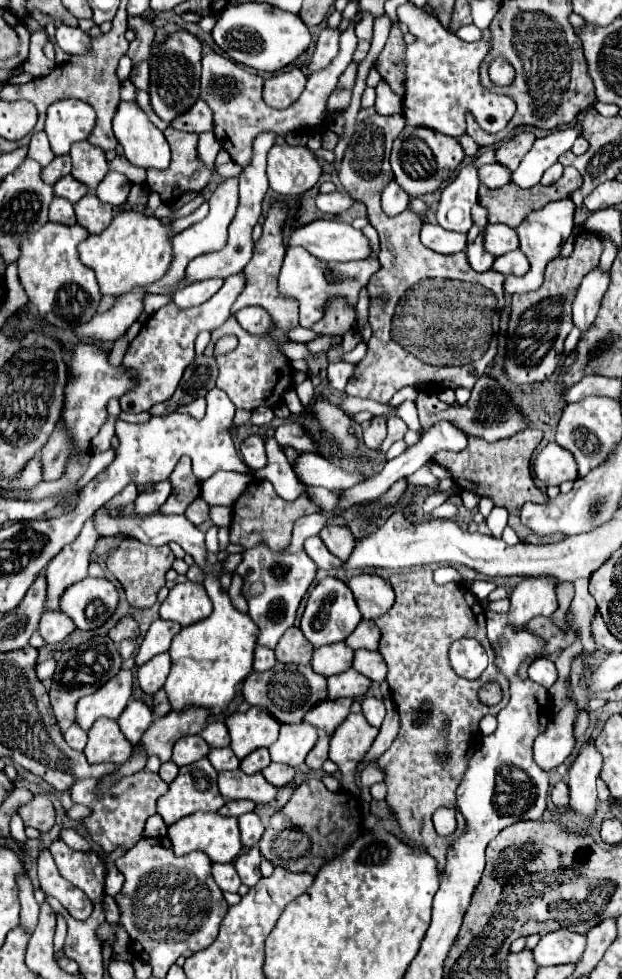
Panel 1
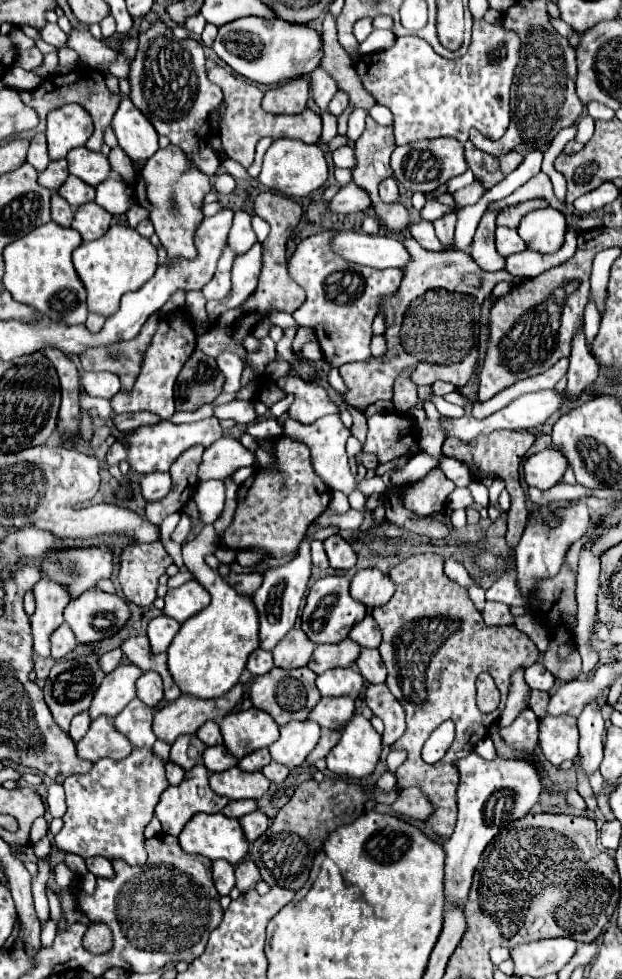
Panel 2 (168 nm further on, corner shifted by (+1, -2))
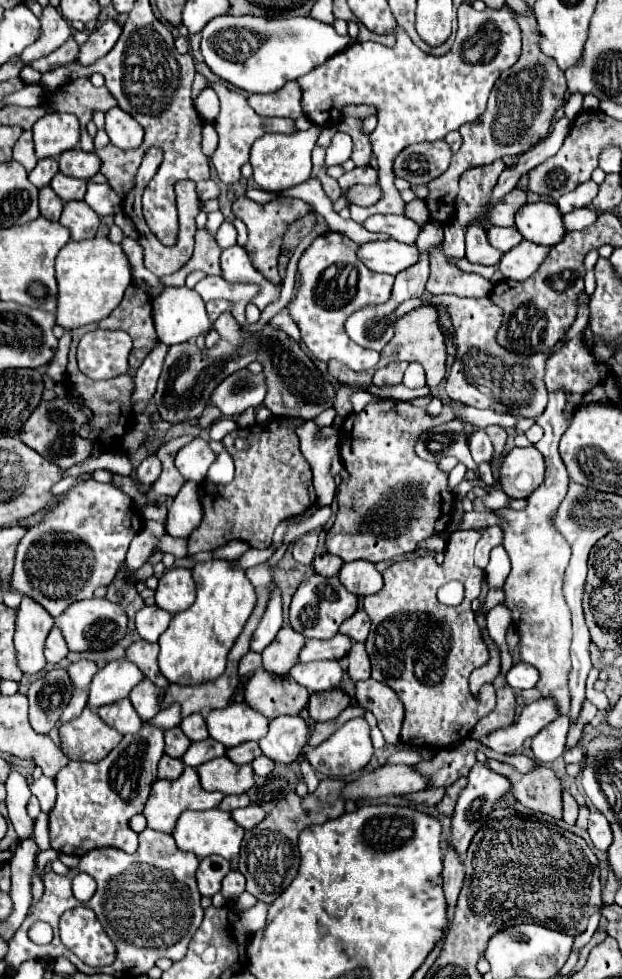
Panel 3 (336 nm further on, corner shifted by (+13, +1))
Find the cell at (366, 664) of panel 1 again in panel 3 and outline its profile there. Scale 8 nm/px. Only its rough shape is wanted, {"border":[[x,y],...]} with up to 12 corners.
{"border":[[364,643],[348,653],[352,681],[370,679],[370,659]]}

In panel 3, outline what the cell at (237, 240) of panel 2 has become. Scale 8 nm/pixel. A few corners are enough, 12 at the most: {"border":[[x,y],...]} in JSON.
{"border":[[224,221],[216,241],[222,249],[236,245],[236,227]]}

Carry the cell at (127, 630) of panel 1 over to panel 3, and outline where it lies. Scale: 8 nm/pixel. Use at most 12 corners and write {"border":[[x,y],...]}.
{"border":[[142,639],[126,649],[158,689],[170,685],[158,667],[158,643]]}

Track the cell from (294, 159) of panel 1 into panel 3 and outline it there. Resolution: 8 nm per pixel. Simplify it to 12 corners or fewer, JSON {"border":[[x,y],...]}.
{"border":[[322,127],[270,133],[250,151],[254,181],[284,191],[312,177]]}

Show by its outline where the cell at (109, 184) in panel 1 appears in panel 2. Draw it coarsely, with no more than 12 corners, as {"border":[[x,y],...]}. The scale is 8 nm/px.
{"border":[[112,176],[96,188],[96,204],[120,216],[136,204],[134,192]]}

